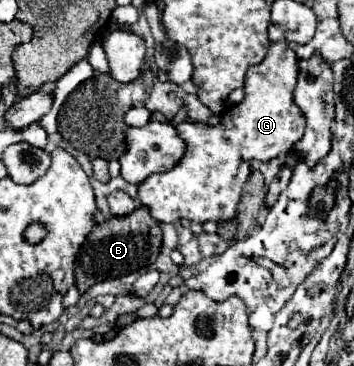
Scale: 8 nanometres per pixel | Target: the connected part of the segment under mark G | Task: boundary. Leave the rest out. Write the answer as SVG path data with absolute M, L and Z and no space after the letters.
M271 43L267 57L259 65L247 69L245 99L239 105L231 105L221 115L219 127L203 123L177 125L177 133L187 145L183 157L173 169L151 175L139 185L139 199L149 207L155 221L175 223L179 219L189 219L197 223L223 223L233 219L241 189L249 177L249 161L271 161L273 157L285 155L305 133L303 111L293 99L297 73L299 59L289 43Z

